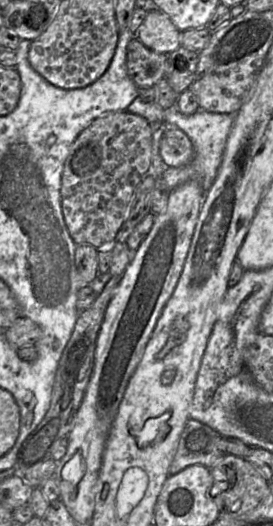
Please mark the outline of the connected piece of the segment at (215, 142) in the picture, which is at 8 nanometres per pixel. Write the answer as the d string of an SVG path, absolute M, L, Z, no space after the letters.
M139 96L131 102L127 111L144 117L149 123L163 122L169 127L176 127L189 137L194 148L193 159L185 166L166 168L162 174L162 179L170 191L189 180L196 181L206 194L218 174L235 116L232 114L211 113L201 109L193 114L185 115L176 106L163 108L157 103L145 102Z

